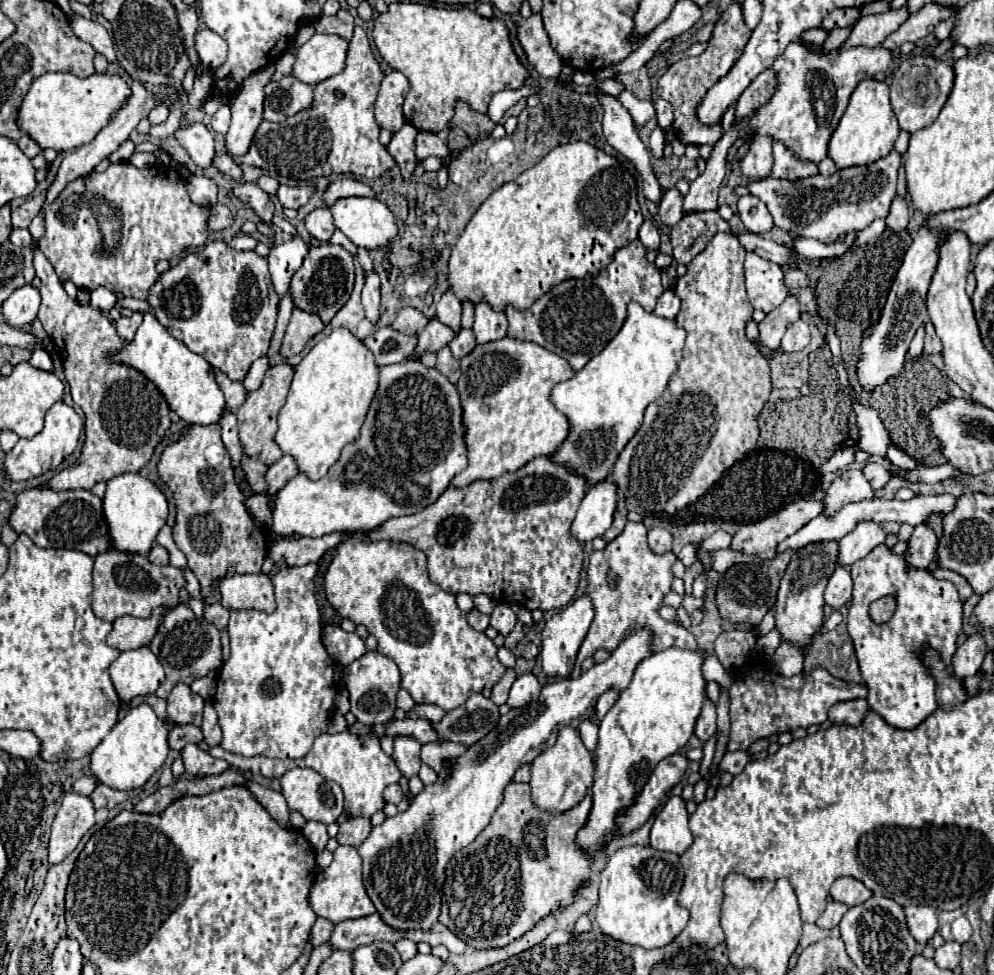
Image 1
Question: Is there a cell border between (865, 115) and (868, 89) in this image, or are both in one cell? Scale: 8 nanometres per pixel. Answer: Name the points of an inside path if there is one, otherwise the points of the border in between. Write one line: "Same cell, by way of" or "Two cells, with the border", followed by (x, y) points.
Same cell, by way of (866, 102)

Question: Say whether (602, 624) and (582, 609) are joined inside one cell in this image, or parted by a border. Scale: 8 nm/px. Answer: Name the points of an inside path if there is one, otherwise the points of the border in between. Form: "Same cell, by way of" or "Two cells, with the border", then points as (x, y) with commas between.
Two cells, with the border (570, 677), (579, 648), (588, 634), (595, 615), (593, 601), (586, 593)

